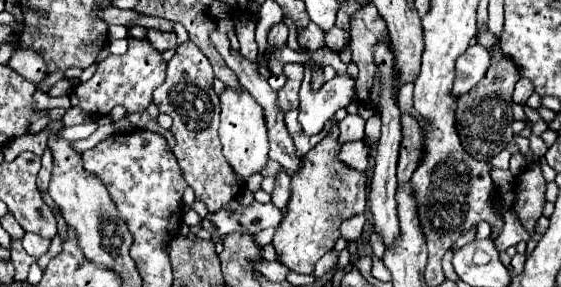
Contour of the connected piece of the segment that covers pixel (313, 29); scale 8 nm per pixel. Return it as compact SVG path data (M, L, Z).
M309 22L309 24L305 26L305 30L299 30L297 42L299 42L301 48L313 52L313 50L317 50L317 48L323 46L323 42L325 42L325 32L323 32L315 22Z

